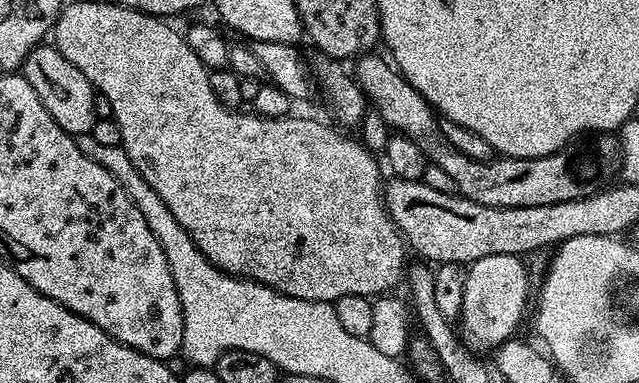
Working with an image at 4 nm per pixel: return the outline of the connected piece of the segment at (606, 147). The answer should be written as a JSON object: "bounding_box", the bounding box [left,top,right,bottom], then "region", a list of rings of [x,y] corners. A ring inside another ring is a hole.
{"bounding_box":[354,53,621,207],"region":[[[365,53],[354,63],[354,79],[364,92],[371,110],[380,114],[382,121],[386,121],[393,132],[410,137],[410,141],[422,149],[429,164],[444,170],[458,184],[460,194],[470,201],[478,201],[478,205],[529,207],[585,199],[587,195],[601,190],[609,182],[608,178],[612,174],[616,175],[621,166],[620,140],[612,133],[577,138],[567,143],[562,151],[555,151],[546,157],[497,157],[490,161],[474,161],[458,153],[458,149],[454,149],[454,145],[441,136],[441,120],[424,100],[422,93],[418,93],[418,89],[414,89],[414,85],[410,85],[410,81],[406,81],[387,58],[384,60],[376,54]]]}

